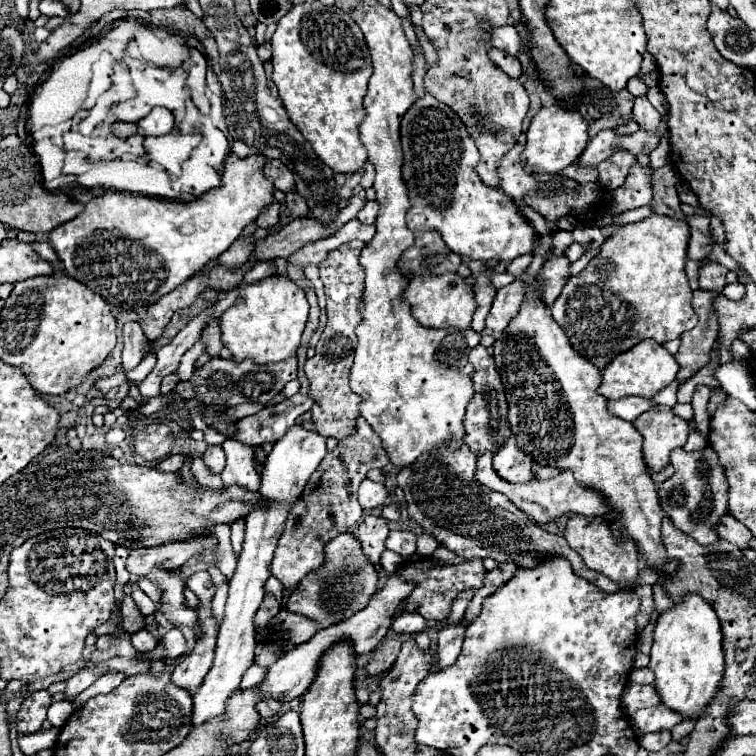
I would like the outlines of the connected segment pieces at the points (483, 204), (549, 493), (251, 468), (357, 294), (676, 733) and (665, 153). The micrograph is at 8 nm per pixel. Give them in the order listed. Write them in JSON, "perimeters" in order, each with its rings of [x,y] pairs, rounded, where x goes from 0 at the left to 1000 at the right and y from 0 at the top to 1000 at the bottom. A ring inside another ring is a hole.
{"perimeters":[[[[570,124],[554,130],[530,159],[530,188],[536,204],[533,235],[541,249],[541,262],[546,267],[546,275],[538,280],[538,299],[546,307],[575,304],[586,312],[589,323],[602,336],[618,344],[636,344],[636,347],[647,341],[660,341],[663,347],[673,347],[684,339],[702,333],[713,323],[705,296],[689,286],[681,267],[676,267],[676,262],[671,262],[671,257],[665,257],[663,251],[652,251],[642,246],[634,230],[628,230],[628,220],[636,204],[626,183],[618,177],[618,169],[607,159],[607,153],[591,138],[581,135]]],[[[636,601],[631,603],[631,624],[628,632],[655,648],[668,653],[687,675],[692,675],[697,683],[702,683],[702,688],[708,688],[710,693],[726,693],[739,688],[745,680],[779,680],[779,683],[803,683],[803,667],[798,664],[798,659],[792,659],[792,653],[787,653],[787,648],[776,648],[774,643],[766,643],[766,638],[761,638],[758,622],[745,622],[737,632],[729,635],[702,635],[694,640],[676,640],[665,632],[657,630],[657,624],[649,616],[652,601]]],[[[303,579],[303,582],[295,585],[295,595],[298,595],[298,603],[300,603],[300,616],[292,624],[295,640],[298,643],[316,640],[316,643],[335,648],[335,651],[343,648],[345,630],[337,619],[337,611],[335,611],[337,590],[329,590],[329,587],[321,587],[316,582]]],[[[462,320],[440,331],[433,344],[422,352],[425,370],[430,376],[433,392],[433,431],[425,442],[422,455],[417,458],[419,468],[403,479],[403,495],[411,505],[409,524],[417,529],[411,540],[414,558],[425,577],[430,579],[459,579],[470,574],[470,558],[475,548],[478,526],[462,513],[462,489],[467,484],[467,468],[472,458],[470,431],[478,426],[475,397],[480,389],[480,357],[475,352],[475,339],[480,331],[480,320]]],[[[906,950],[903,955],[898,955],[898,958],[888,966],[890,979],[903,979],[903,976],[909,976],[909,974],[914,971],[914,966],[919,963],[919,955],[922,955],[922,950]]],[[[882,180],[874,183],[872,196],[866,196],[864,201],[858,201],[858,209],[861,209],[861,220],[864,220],[864,222],[880,220],[880,217],[885,214],[885,183],[882,183]]]]}

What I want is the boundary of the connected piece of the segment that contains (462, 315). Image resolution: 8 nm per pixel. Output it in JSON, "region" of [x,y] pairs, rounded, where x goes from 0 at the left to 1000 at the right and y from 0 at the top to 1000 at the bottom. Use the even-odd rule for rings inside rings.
{"region":[[[589,360],[583,365],[578,365],[578,362],[549,365],[536,384],[536,394],[544,402],[546,418],[565,434],[607,434],[607,437],[615,437],[615,434],[620,434],[623,418],[631,407],[626,378],[620,378],[615,373],[615,368],[610,368],[604,360]]]}

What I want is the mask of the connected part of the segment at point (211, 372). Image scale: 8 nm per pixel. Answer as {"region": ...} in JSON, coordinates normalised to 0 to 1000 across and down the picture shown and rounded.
{"region":[[[393,468],[385,474],[366,479],[364,484],[337,484],[332,476],[311,479],[311,476],[295,476],[295,474],[282,474],[271,484],[261,487],[253,497],[253,508],[263,529],[274,537],[313,537],[321,532],[356,532],[364,521],[369,521],[382,503],[393,500]]]}

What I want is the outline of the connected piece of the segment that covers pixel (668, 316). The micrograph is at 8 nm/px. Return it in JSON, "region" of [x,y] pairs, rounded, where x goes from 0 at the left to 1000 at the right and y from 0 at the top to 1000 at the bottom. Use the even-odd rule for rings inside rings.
{"region":[[[861,280],[861,286],[851,288],[848,294],[821,299],[806,317],[800,317],[795,336],[784,341],[769,362],[758,365],[747,376],[742,392],[729,405],[734,426],[747,437],[758,460],[790,487],[800,487],[816,468],[837,460],[853,447],[864,447],[872,455],[880,455],[882,450],[898,447],[903,439],[917,434],[922,415],[914,405],[917,384],[911,381],[906,362],[909,320],[909,291],[893,291],[885,286],[872,286],[866,280]]]}

